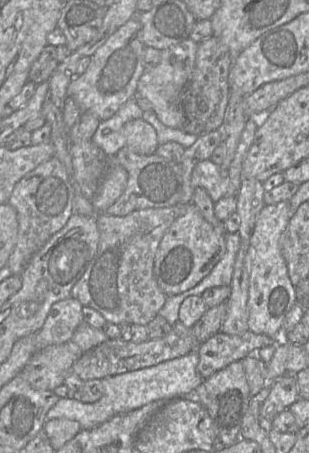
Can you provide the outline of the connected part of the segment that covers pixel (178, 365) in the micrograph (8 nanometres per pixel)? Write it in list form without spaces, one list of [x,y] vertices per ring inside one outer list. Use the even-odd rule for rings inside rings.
[[[192,351],[187,355],[118,375],[107,376],[102,380],[104,392],[101,398],[93,403],[83,403],[76,398],[60,398],[47,412],[46,421],[52,419],[70,419],[80,424],[81,429],[94,428],[111,417],[140,408],[158,400],[190,399],[191,395],[203,381],[197,371],[199,354]]]

